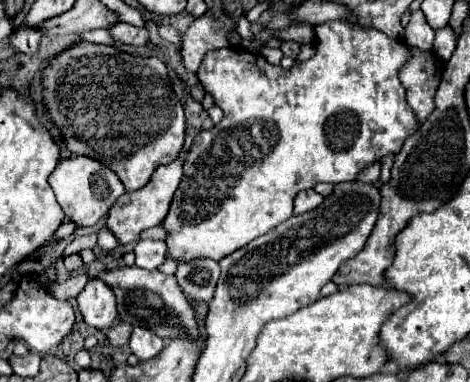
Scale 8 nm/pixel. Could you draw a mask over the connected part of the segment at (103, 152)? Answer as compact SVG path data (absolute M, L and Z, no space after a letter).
M78 42L50 60L42 72L44 114L60 130L62 144L72 154L82 154L106 164L118 174L128 192L148 184L160 164L172 162L184 144L184 108L168 78L166 64L154 56L136 56L116 46Z

